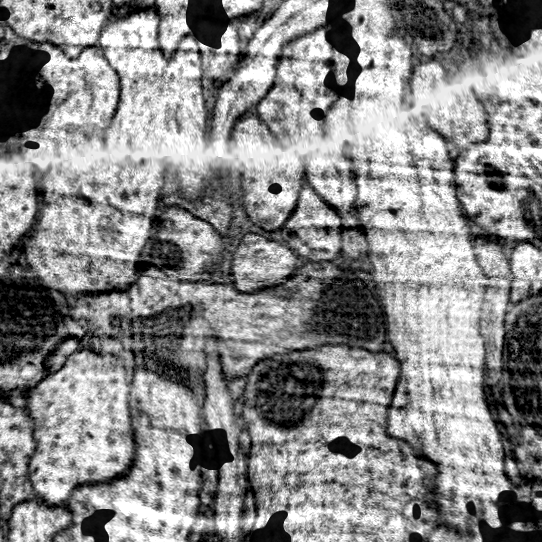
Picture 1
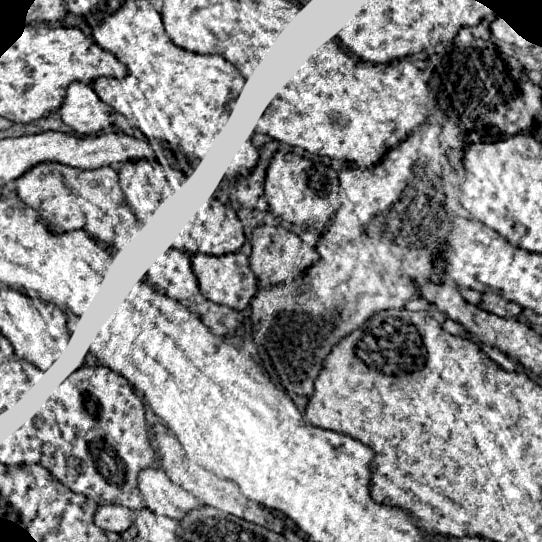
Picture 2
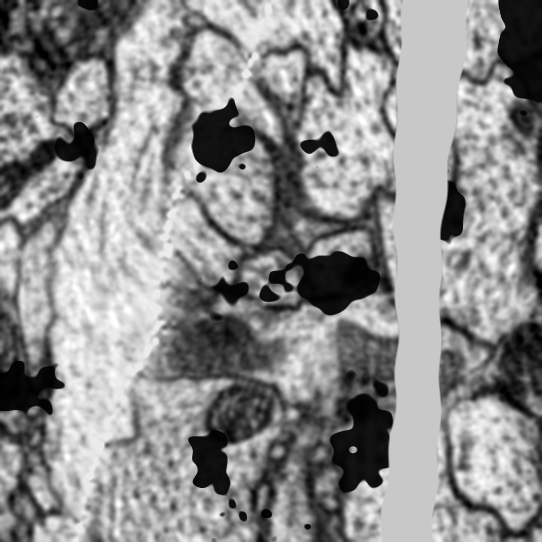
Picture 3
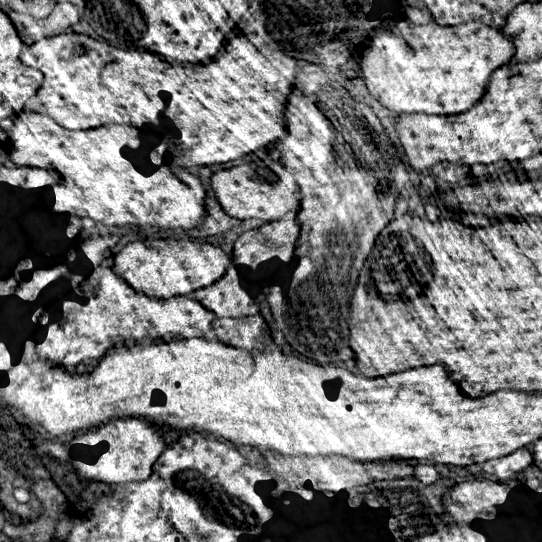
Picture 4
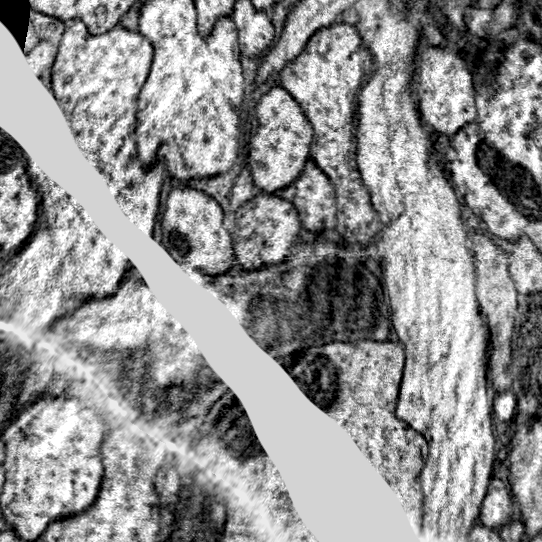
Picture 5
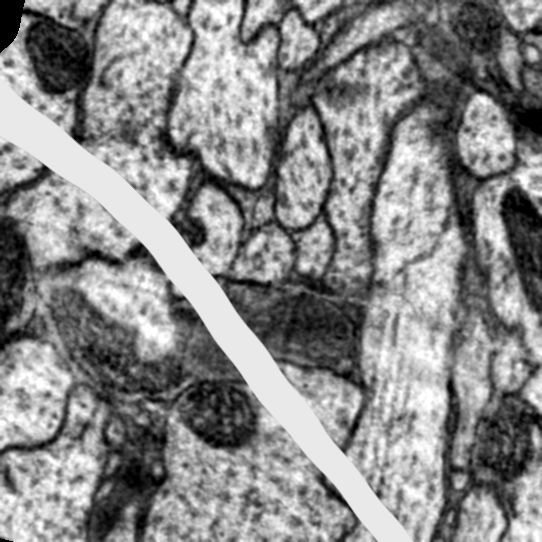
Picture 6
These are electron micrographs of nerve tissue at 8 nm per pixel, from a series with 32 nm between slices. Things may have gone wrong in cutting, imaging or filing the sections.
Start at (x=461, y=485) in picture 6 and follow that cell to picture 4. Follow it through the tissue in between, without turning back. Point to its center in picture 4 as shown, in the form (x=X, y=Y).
(x=429, y=475)

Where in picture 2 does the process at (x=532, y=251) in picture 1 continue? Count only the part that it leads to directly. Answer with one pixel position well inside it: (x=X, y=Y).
(x=161, y=495)

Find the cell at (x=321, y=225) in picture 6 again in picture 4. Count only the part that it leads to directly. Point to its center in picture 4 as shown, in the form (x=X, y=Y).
(x=229, y=296)

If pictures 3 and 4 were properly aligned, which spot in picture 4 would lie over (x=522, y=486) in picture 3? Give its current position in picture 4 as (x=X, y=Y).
(x=463, y=44)

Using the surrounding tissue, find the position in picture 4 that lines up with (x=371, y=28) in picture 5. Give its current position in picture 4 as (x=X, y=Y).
(x=41, y=380)

